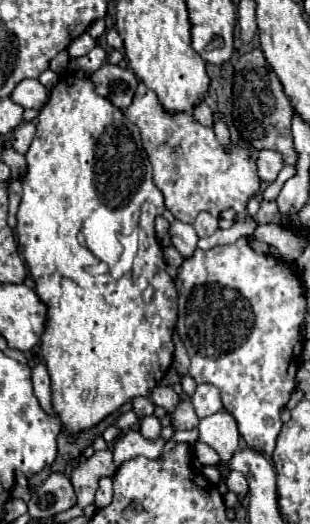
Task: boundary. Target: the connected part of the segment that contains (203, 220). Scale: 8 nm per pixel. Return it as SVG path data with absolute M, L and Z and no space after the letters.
M202 213L194 221L194 229L196 229L198 237L208 237L208 235L212 235L218 229L218 219L212 217L210 213Z

